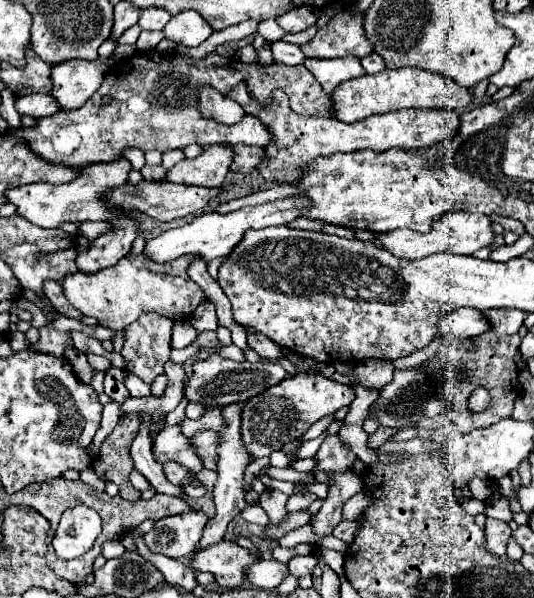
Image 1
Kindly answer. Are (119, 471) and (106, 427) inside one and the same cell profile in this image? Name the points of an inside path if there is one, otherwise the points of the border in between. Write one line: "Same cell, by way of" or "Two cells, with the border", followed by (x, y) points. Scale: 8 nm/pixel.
Two cells, with the border (92, 460), (97, 458), (102, 442), (104, 442), (104, 440), (113, 432), (113, 429), (115, 428), (115, 425), (117, 424), (119, 417)

